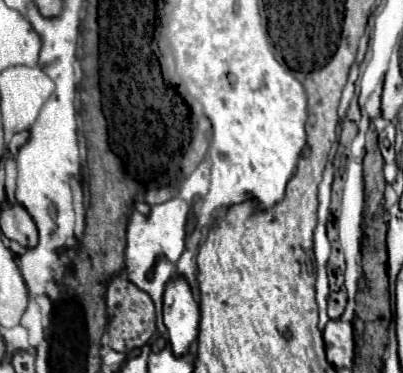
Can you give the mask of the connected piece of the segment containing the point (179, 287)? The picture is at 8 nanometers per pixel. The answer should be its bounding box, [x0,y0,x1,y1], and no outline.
[163,275,199,357]

